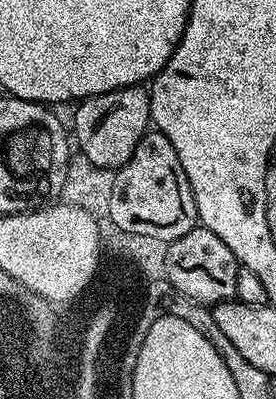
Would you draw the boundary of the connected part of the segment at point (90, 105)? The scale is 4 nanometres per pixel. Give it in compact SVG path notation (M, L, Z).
M142 85L126 86L120 90L105 92L92 98L82 99L82 101L74 107L74 110L75 130L73 126L73 137L75 141L79 142L81 152L83 152L93 164L113 171L118 170L120 166L124 166L129 160L129 156L133 156L137 144L147 135L147 131L152 125L151 95Z

